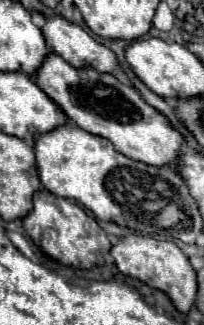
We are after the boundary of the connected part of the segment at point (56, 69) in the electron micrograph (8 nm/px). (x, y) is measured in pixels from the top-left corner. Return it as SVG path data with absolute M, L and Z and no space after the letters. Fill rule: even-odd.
M48 52L34 80L70 122L94 136L110 140L120 154L150 166L174 166L174 154L180 154L180 146L184 144L180 132L114 74L102 74L94 68L74 68L62 56Z

